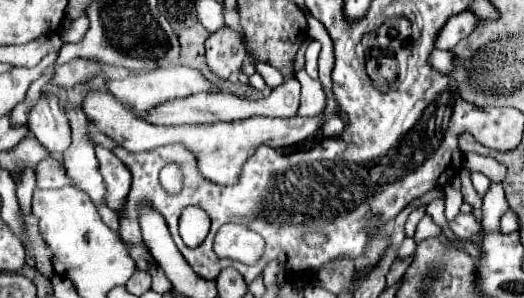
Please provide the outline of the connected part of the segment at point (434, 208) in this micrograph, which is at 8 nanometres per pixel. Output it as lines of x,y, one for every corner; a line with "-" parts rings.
434,198
430,204
428,204
428,214
436,220
436,224
440,224
442,226
442,230
444,230
444,234
448,236
448,238
454,238
452,234
450,234
450,228
448,228
448,222
444,220
444,198

